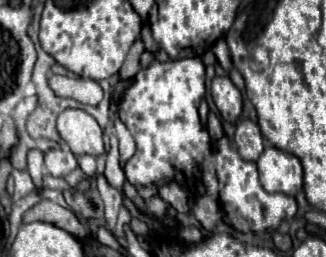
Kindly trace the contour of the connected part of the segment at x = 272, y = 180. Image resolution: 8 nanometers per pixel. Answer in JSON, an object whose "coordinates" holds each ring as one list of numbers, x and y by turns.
{"coordinates":[[266,146,256,162,260,184,266,192,282,192,296,196,302,188,302,164,296,156,284,154,274,146]]}

